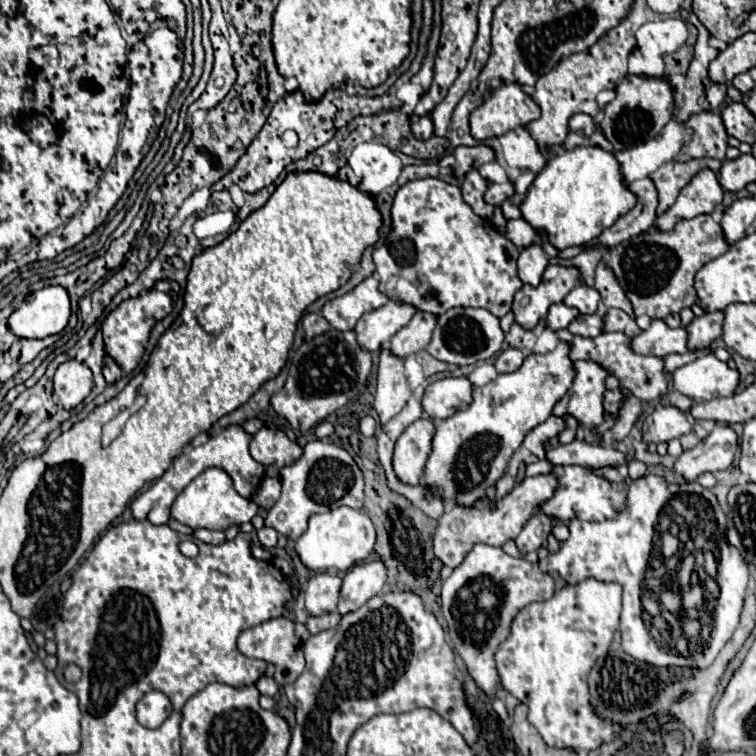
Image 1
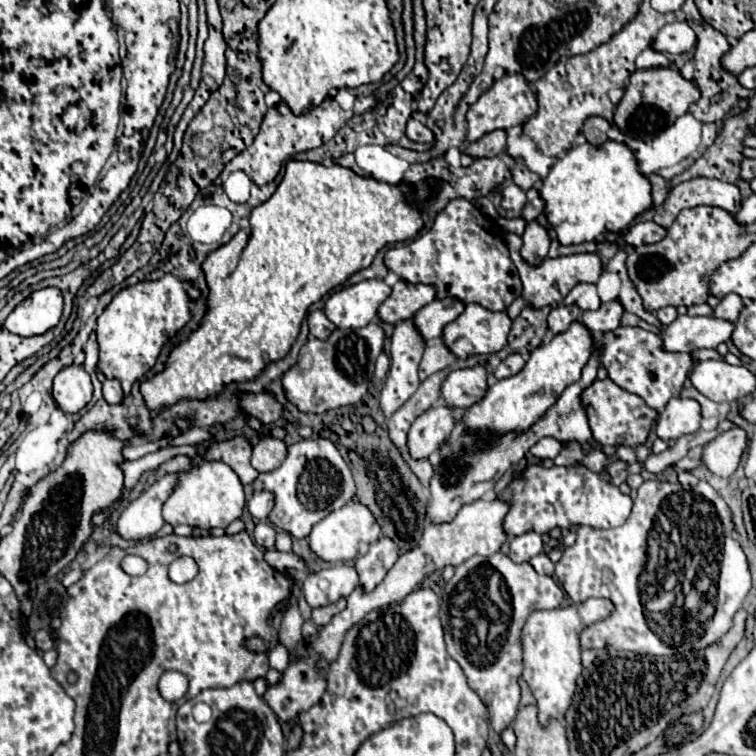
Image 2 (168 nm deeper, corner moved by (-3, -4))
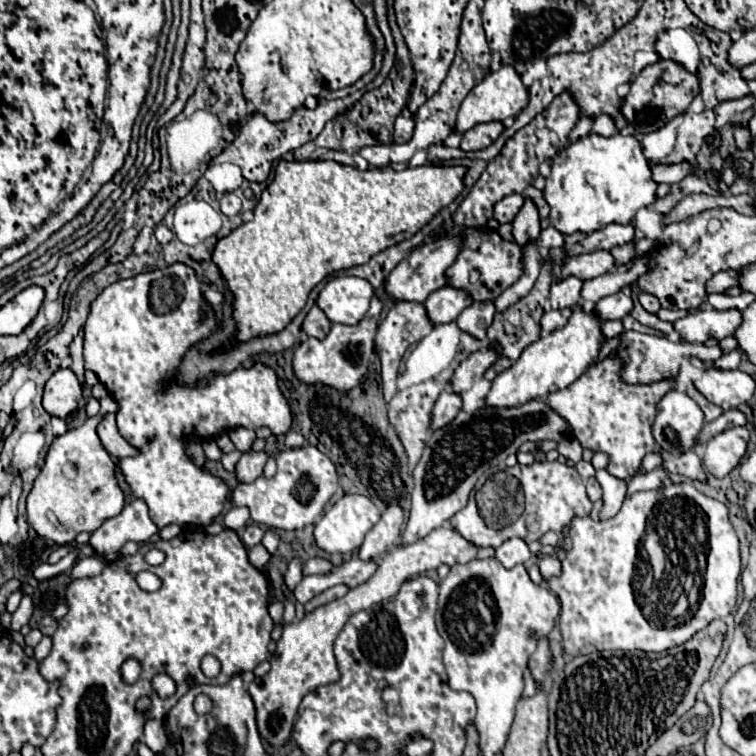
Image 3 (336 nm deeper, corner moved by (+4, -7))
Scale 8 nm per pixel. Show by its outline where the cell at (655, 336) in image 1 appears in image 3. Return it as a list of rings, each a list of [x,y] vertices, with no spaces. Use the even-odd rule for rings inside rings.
[[[713,307],[699,309],[695,313],[689,313],[683,319],[677,319],[675,331],[681,333],[683,341],[687,343],[705,343],[709,337],[715,337],[717,341],[733,335],[737,327],[741,325],[743,317],[739,309],[727,309],[717,311]]]

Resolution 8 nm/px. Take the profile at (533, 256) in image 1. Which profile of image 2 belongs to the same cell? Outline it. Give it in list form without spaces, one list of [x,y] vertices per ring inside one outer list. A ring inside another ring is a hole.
[[[530,222],[522,234],[524,246],[522,246],[522,258],[526,264],[530,266],[538,266],[544,262],[544,258],[548,256],[548,248],[550,248],[550,236],[548,232],[538,224],[538,222]]]

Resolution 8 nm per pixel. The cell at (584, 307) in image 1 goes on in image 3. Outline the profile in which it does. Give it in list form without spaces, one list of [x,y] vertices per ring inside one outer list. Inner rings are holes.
[[[565,277],[561,281],[553,281],[551,283],[551,291],[549,291],[549,299],[553,309],[565,309],[565,307],[573,307],[579,303],[577,295],[581,293],[581,279],[577,277]]]

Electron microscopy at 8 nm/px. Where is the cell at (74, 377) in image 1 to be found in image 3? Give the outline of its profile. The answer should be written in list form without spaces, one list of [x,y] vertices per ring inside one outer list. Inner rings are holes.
[[[57,369],[45,383],[43,407],[49,415],[65,419],[67,415],[79,409],[81,399],[83,399],[81,383],[77,381],[71,369]]]

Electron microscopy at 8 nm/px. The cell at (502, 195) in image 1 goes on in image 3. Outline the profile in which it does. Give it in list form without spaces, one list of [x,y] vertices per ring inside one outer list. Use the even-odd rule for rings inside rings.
[[[507,195],[505,199],[501,199],[497,205],[495,205],[495,219],[499,223],[511,223],[517,215],[517,211],[521,209],[523,205],[523,197],[521,195]]]

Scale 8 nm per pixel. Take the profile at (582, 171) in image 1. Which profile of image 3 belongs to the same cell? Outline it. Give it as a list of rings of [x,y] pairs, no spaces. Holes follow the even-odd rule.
[[[591,133],[573,141],[569,147],[557,153],[557,157],[551,161],[551,175],[547,177],[543,193],[551,207],[549,217],[555,229],[559,229],[561,233],[593,233],[597,229],[607,227],[609,223],[629,225],[637,209],[657,201],[657,183],[651,177],[651,165],[643,155],[643,147],[635,137],[621,133],[615,133],[613,137],[601,137],[597,133]]]

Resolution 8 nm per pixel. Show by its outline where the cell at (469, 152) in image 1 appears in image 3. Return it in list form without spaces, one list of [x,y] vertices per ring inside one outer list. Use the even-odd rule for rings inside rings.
[[[489,121],[489,123],[479,123],[477,127],[469,129],[463,133],[461,139],[461,149],[463,151],[477,151],[477,149],[485,149],[489,147],[503,131],[503,123],[501,121]]]

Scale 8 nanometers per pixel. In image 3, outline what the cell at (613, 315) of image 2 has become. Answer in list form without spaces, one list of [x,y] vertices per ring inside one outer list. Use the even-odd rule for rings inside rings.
[[[619,291],[619,293],[613,293],[613,295],[607,295],[605,299],[601,299],[597,305],[595,305],[595,313],[603,319],[603,321],[609,321],[609,319],[623,319],[625,315],[629,315],[633,311],[633,299]]]

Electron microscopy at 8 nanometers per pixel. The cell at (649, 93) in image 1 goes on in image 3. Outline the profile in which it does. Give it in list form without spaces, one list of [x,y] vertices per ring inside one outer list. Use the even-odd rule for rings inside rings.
[[[661,59],[645,67],[635,77],[635,81],[631,83],[631,91],[623,101],[623,115],[639,133],[649,133],[667,125],[675,115],[685,113],[685,109],[689,107],[689,103],[697,93],[699,93],[699,77],[695,73],[689,73],[683,65],[675,61]]]

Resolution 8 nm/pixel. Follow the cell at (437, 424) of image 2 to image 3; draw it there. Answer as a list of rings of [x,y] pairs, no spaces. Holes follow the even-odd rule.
[[[443,391],[441,397],[437,399],[435,407],[433,407],[433,415],[431,415],[433,417],[431,419],[433,427],[441,429],[441,427],[449,425],[455,419],[455,415],[461,411],[461,405],[463,405],[463,401],[461,401],[459,393],[447,393],[447,391]]]

